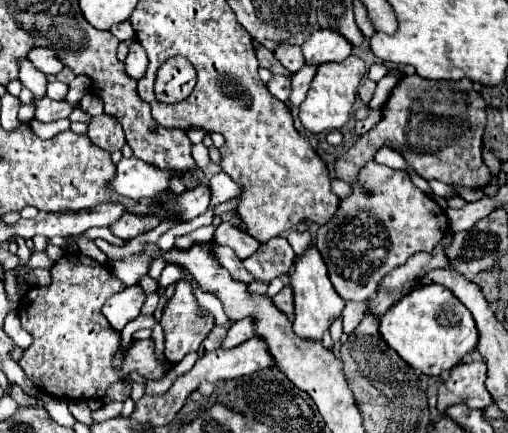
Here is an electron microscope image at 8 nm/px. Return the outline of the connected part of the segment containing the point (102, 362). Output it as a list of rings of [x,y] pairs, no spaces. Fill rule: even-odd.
[[[79,252],[65,254],[61,260],[55,262],[51,268],[51,284],[49,286],[35,286],[31,288],[19,302],[19,318],[21,326],[33,336],[33,344],[25,350],[19,366],[25,370],[27,378],[45,394],[65,400],[99,400],[105,398],[105,392],[111,384],[119,380],[127,380],[129,374],[139,374],[147,380],[163,378],[163,366],[153,354],[153,344],[147,340],[133,340],[131,346],[125,350],[125,358],[119,368],[113,366],[113,356],[121,350],[121,332],[117,332],[109,320],[103,316],[103,304],[117,292],[125,290],[125,284],[105,266],[95,262],[89,256]]]

